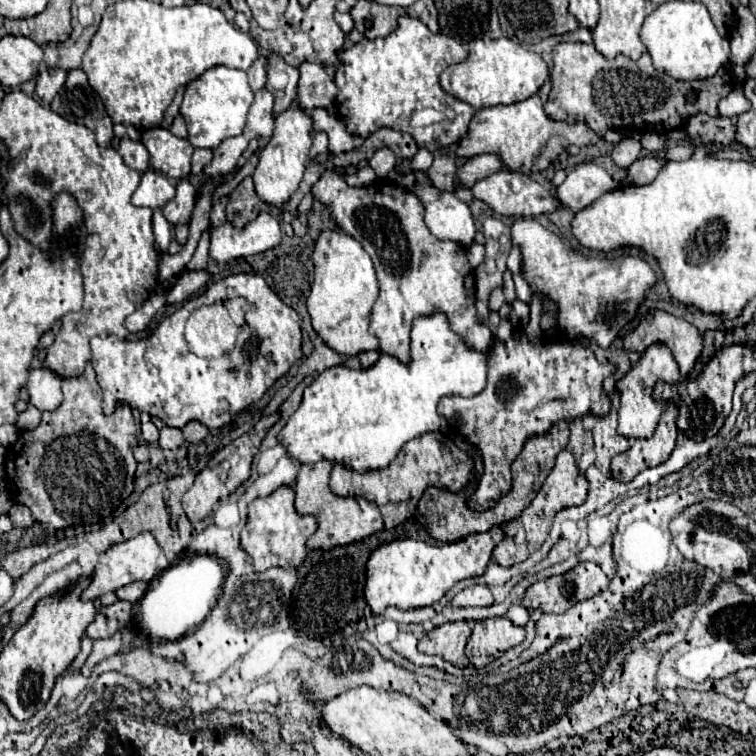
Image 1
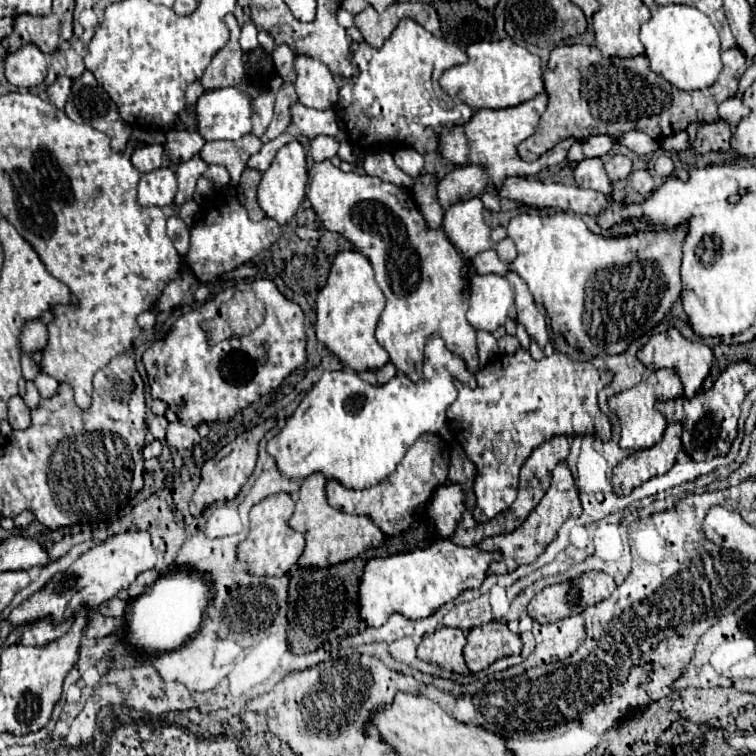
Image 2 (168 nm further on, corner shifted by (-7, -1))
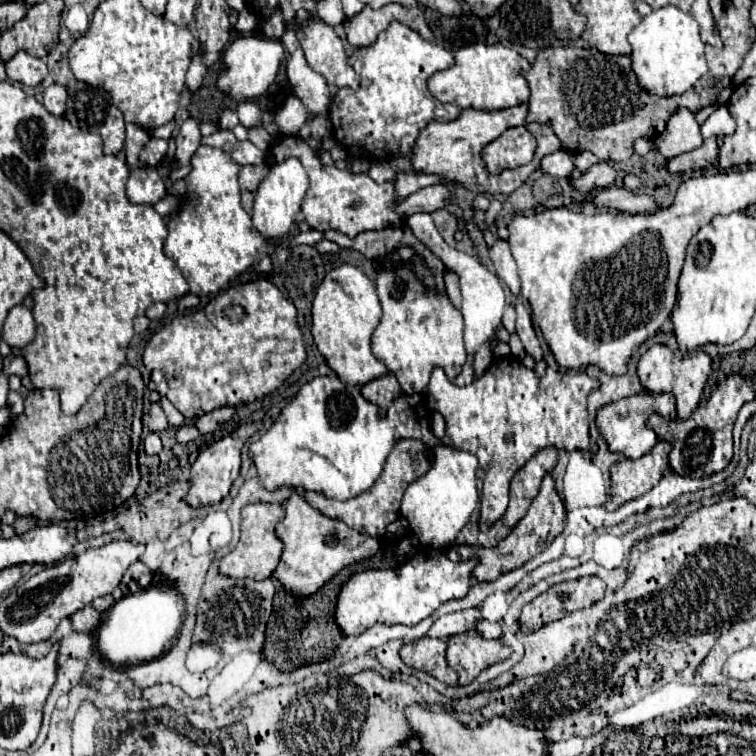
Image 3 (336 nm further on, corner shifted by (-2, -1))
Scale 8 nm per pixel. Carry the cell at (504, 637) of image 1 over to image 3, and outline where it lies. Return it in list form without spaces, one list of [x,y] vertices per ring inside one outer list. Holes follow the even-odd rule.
[[[477,631],[453,635],[447,647],[447,663],[457,671],[459,685],[471,683],[483,669],[505,661],[509,655],[511,647],[499,639],[485,639]]]

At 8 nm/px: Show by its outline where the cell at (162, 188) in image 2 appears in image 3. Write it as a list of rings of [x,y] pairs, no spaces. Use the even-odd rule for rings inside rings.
[[[135,167],[127,181],[127,195],[131,203],[155,205],[167,195],[165,179],[157,167]]]

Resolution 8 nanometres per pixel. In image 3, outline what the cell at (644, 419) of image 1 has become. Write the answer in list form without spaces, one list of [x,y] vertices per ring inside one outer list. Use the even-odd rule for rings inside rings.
[[[641,391],[633,397],[623,397],[619,401],[607,403],[597,411],[597,427],[599,427],[601,435],[607,439],[611,451],[617,451],[617,453],[623,453],[625,457],[637,459],[637,457],[645,455],[647,451],[651,451],[651,447],[657,443],[655,431],[647,425],[647,417],[651,413],[659,413],[663,417],[675,417],[677,415],[675,397],[671,393]]]

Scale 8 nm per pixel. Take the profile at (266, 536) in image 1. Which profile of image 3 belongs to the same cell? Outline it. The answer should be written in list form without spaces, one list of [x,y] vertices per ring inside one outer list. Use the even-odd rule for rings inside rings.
[[[251,503],[241,511],[241,541],[237,547],[221,559],[219,571],[227,577],[251,577],[255,581],[267,579],[279,565],[283,553],[283,541],[275,533],[275,525],[283,519],[285,511],[279,503]]]

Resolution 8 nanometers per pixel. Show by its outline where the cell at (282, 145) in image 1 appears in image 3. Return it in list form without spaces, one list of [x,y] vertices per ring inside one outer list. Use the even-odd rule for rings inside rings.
[[[289,157],[281,163],[273,163],[269,169],[269,175],[261,181],[261,185],[255,193],[253,227],[265,237],[285,235],[291,229],[295,215],[301,209],[301,201],[303,201],[303,195],[307,189],[309,189],[309,179],[307,179],[307,173],[303,171],[303,165],[299,163],[299,159]]]

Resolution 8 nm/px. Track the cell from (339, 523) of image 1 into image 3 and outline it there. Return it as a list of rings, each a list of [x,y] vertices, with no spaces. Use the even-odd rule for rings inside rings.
[[[293,491],[287,499],[285,519],[277,523],[275,533],[285,543],[285,549],[273,577],[279,579],[285,587],[291,587],[291,591],[299,591],[299,595],[311,595],[311,591],[323,587],[323,583],[327,583],[331,575],[339,573],[343,567],[355,561],[375,555],[375,551],[379,549],[377,539],[365,533],[357,533],[343,521],[331,519],[323,515],[319,509],[313,509],[299,491]]]

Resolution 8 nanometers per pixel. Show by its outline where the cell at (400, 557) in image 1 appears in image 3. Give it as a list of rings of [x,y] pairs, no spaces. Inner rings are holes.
[[[421,551],[413,559],[393,569],[367,569],[351,575],[339,593],[339,627],[345,635],[361,635],[375,623],[415,625],[429,617],[441,603],[461,599],[469,591],[469,581],[477,559],[449,561],[443,551]]]

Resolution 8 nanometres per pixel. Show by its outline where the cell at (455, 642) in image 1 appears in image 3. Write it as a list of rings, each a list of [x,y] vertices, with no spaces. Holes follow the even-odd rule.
[[[421,637],[413,643],[403,645],[401,659],[415,669],[427,671],[429,675],[435,675],[435,679],[443,683],[457,685],[457,673],[447,665],[445,659],[447,653],[447,641],[435,639],[435,637]]]

